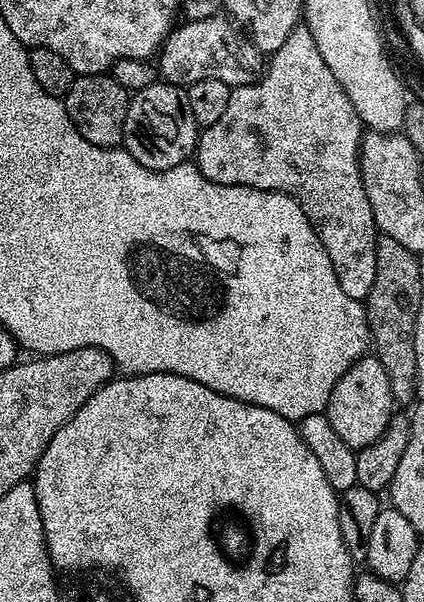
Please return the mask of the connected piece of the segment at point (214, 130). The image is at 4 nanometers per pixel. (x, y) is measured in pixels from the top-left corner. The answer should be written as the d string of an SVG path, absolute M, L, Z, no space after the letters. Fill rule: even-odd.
M298 26L290 38L282 42L280 49L271 53L263 75L250 85L233 87L230 106L226 106L222 118L199 133L194 163L210 182L284 192L294 198L314 226L322 246L326 246L334 274L338 274L338 286L342 286L350 298L364 302L370 294L370 286L374 286L374 274L378 270L378 229L360 173L361 135L358 114L352 109L350 98L346 90L342 90L338 78L330 74L330 66L322 60L314 34L310 34L307 26Z

